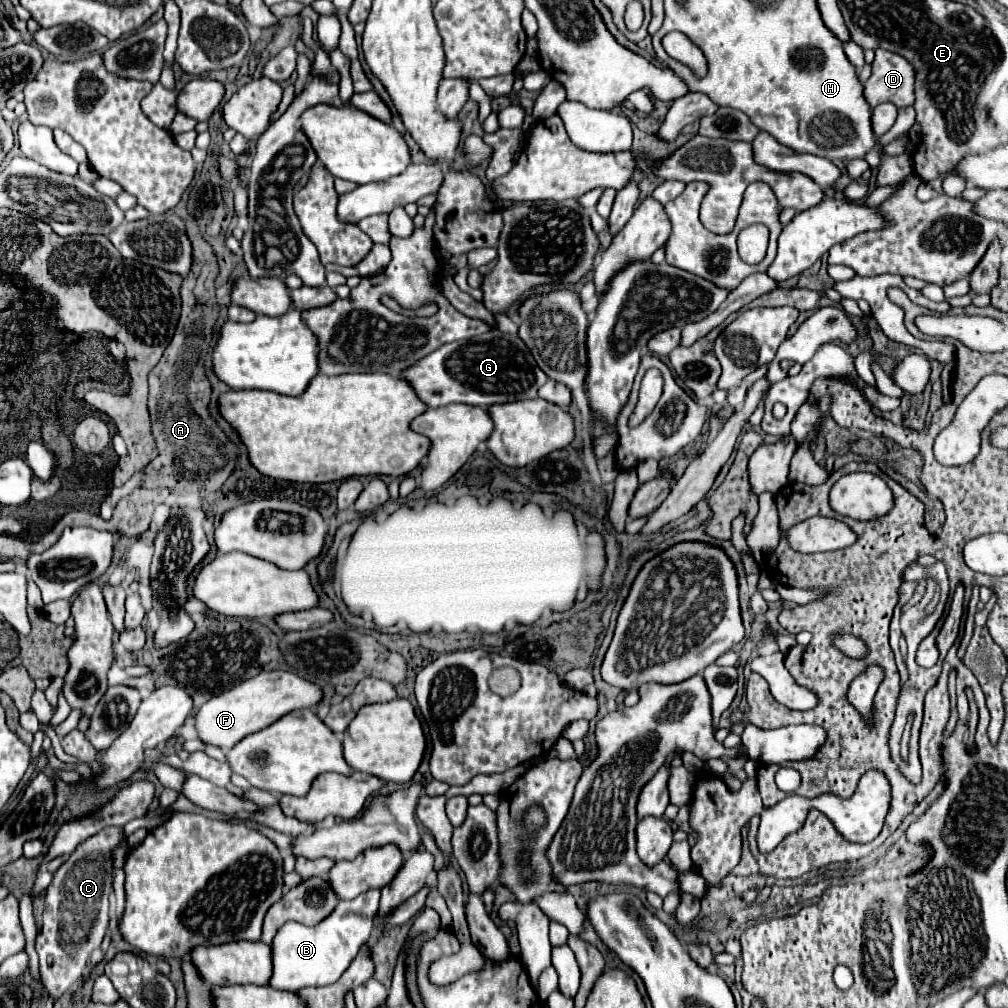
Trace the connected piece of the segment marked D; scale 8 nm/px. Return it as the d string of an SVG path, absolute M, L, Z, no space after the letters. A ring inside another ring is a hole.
M878 48L864 96L870 106L882 102L892 102L898 108L910 106L914 102L914 66L900 54Z

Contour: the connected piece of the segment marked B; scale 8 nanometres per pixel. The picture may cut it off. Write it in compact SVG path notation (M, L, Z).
M368 890L354 900L338 902L336 910L312 928L298 922L286 922L280 926L272 940L272 976L268 986L296 992L300 988L336 982L358 954L358 948L370 938L374 928L372 918L378 912L378 900L380 890Z

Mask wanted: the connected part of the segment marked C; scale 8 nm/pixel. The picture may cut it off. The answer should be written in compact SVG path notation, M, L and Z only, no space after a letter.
M110 826L86 838L68 854L44 896L44 924L36 936L40 976L48 994L62 998L84 974L90 954L102 944L110 922L114 850L124 842L124 828Z

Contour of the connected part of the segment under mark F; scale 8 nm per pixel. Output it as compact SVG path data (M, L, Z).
M262 672L238 686L210 698L194 714L196 732L204 744L218 746L224 752L228 752L244 736L270 726L274 720L278 720L280 716L284 716L292 710L312 708L320 702L320 698L322 698L322 692L316 684L310 684L292 672Z

